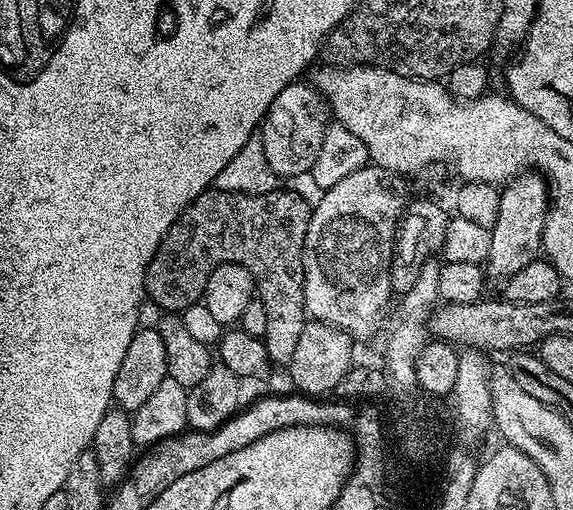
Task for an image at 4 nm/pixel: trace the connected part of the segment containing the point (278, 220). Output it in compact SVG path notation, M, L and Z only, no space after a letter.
M210 189L195 197L193 203L167 229L155 249L155 257L145 270L145 295L165 313L182 313L189 306L202 302L207 277L224 263L243 265L251 273L255 291L260 296L267 313L267 329L263 336L269 358L274 364L287 365L295 353L295 345L307 322L305 314L305 261L311 203L293 191L262 191L259 195L248 195L242 191Z

